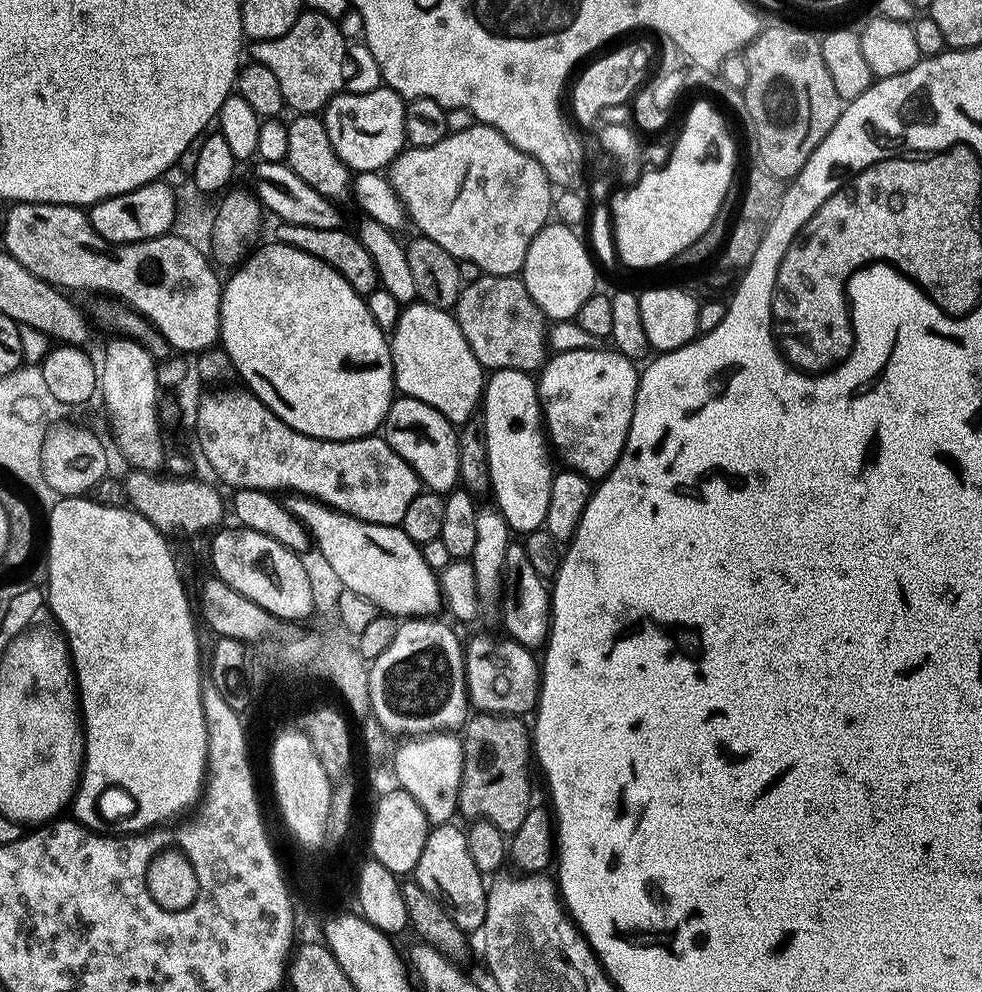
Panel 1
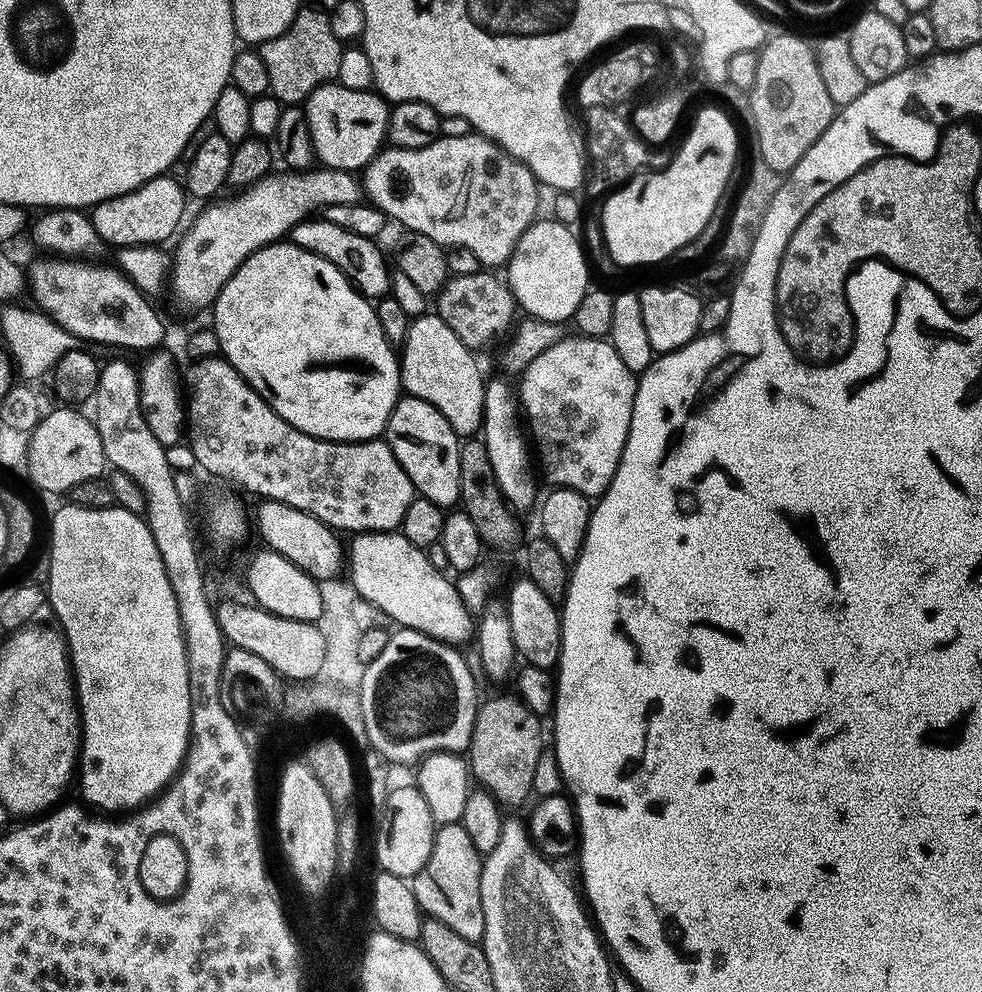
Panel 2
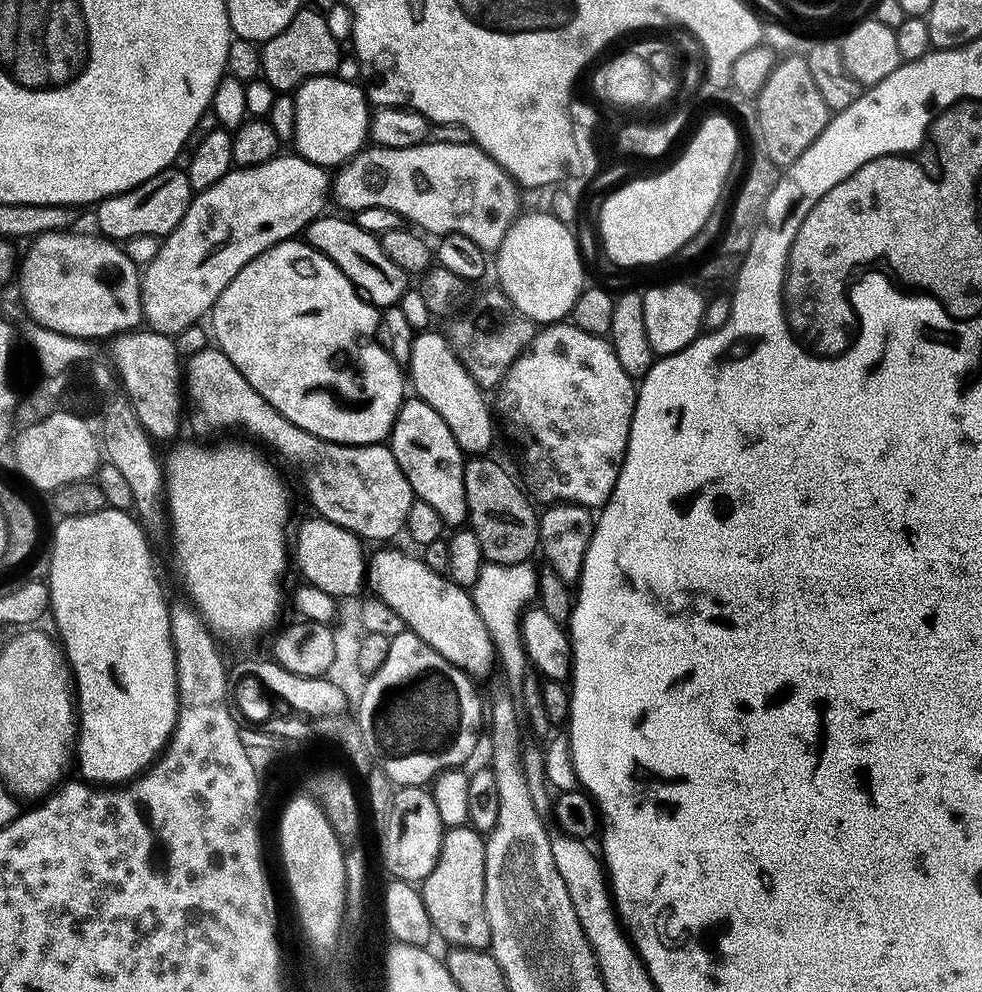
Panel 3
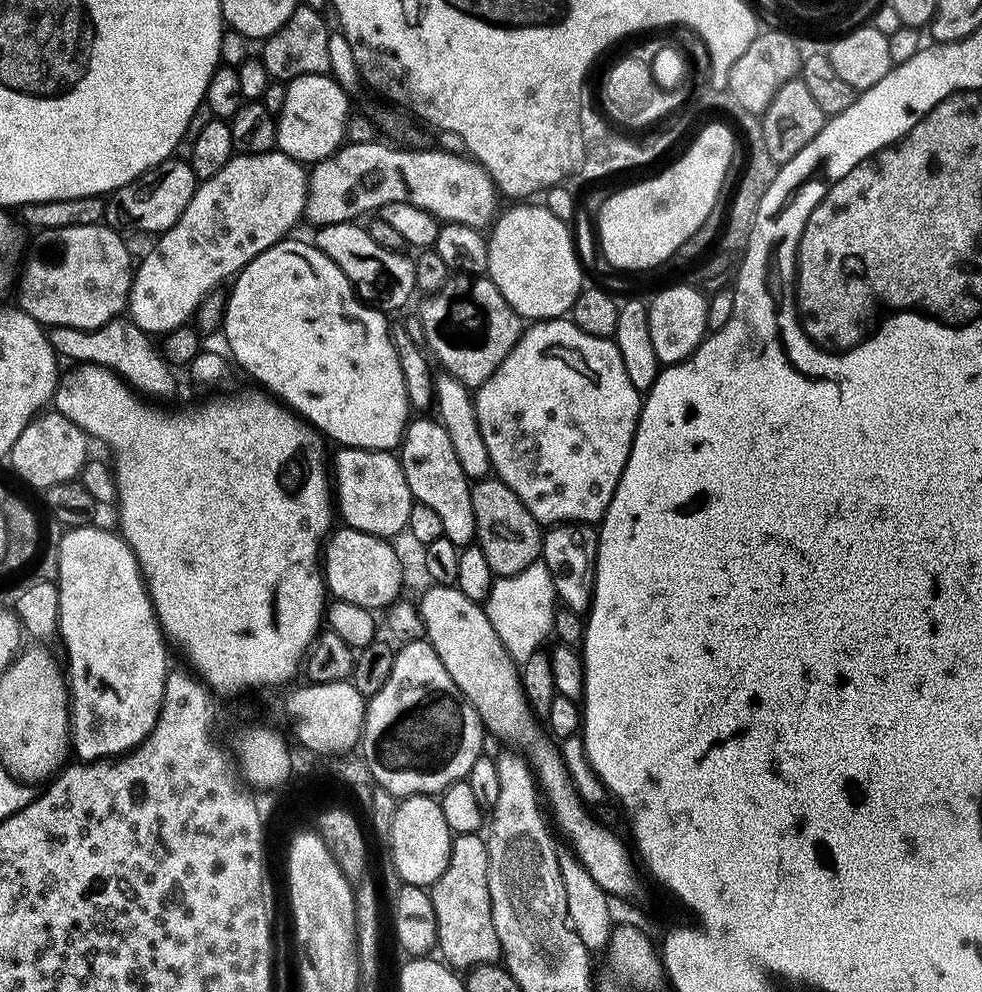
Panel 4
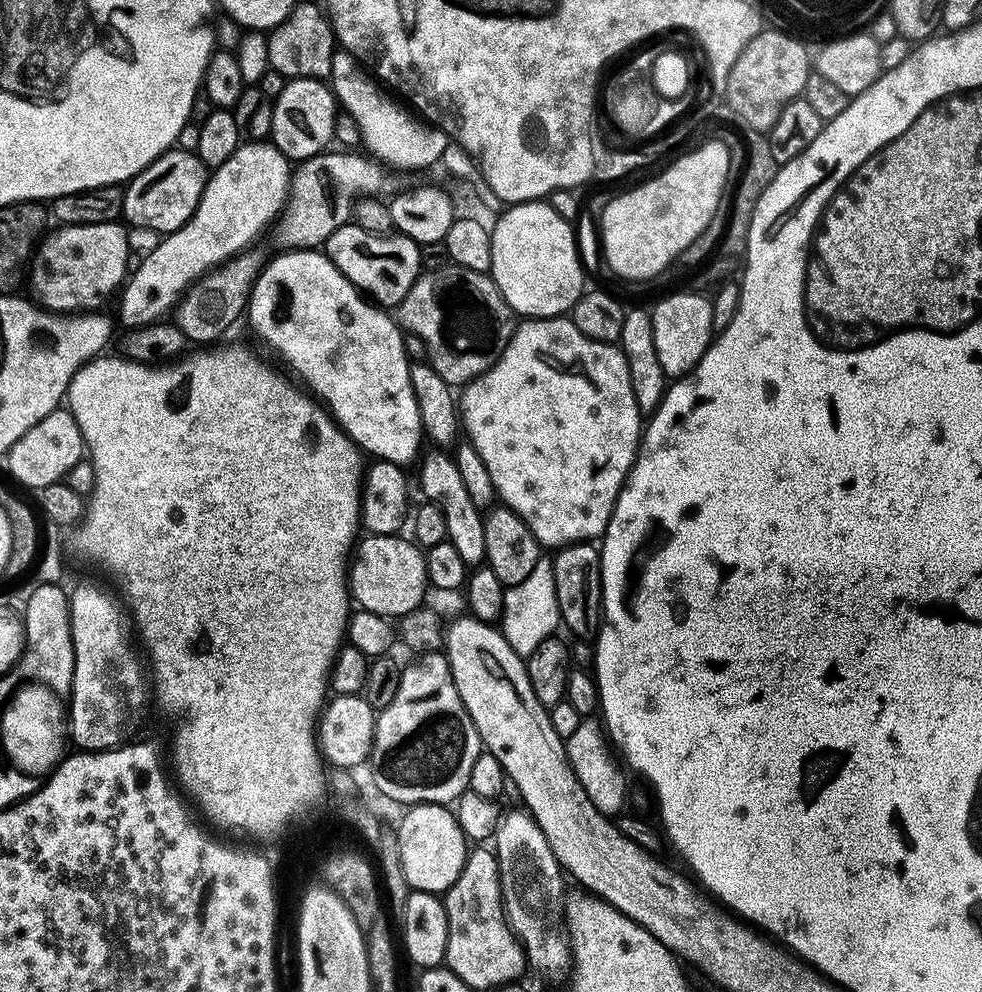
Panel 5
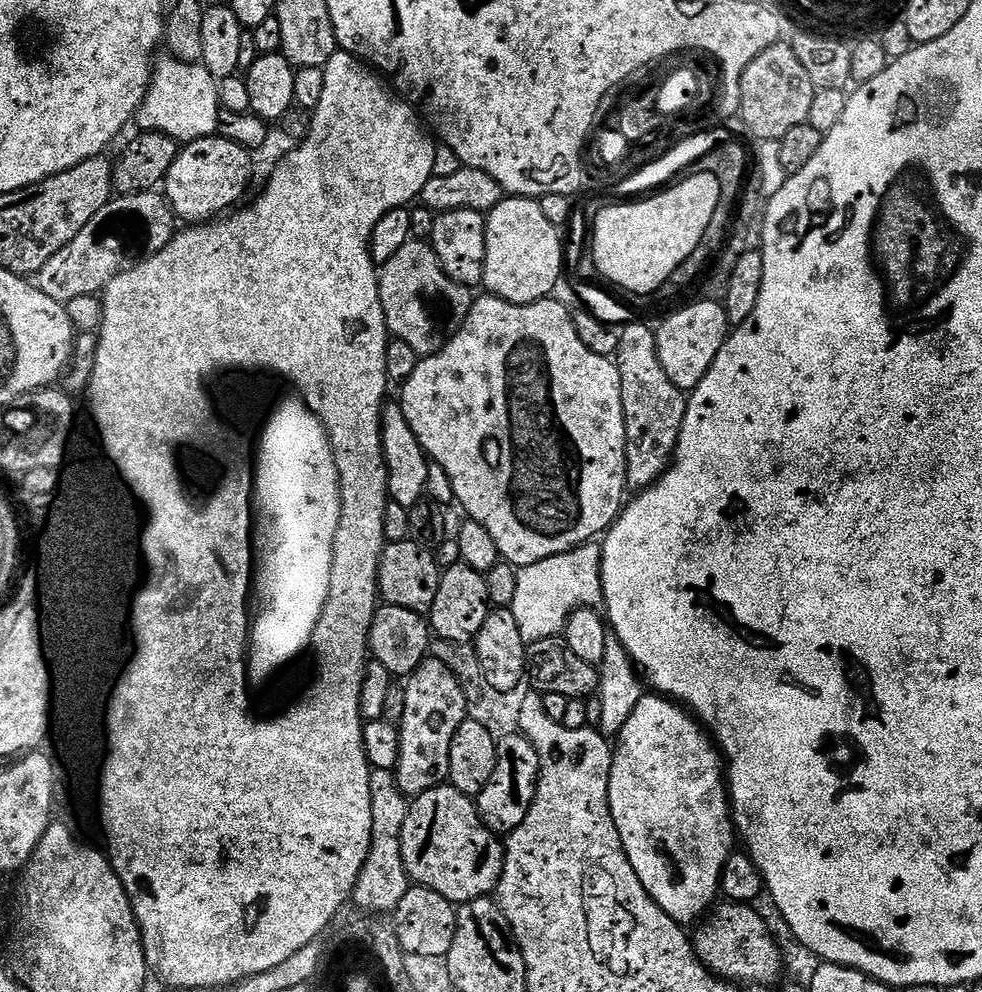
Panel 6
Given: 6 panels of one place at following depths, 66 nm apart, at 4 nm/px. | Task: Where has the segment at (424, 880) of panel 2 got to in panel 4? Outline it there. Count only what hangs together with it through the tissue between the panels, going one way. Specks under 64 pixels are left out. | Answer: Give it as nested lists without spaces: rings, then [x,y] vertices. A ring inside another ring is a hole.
[[[459,835],[452,845],[448,872],[430,892],[436,923],[439,951],[448,956],[447,963],[456,970],[467,971],[477,964],[495,964],[502,957],[501,940],[496,934],[489,894],[488,845],[479,835]]]

